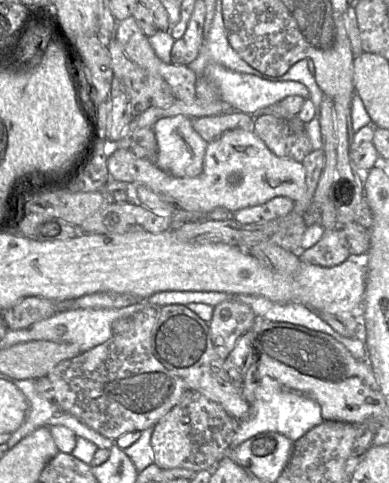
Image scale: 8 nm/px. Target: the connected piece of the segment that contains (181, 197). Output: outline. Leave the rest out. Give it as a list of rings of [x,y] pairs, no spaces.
[[[240,128],[227,131],[208,143],[203,171],[196,177],[174,177],[161,170],[152,160],[138,158],[129,148],[121,146],[109,148],[107,166],[111,179],[137,186],[145,185],[157,193],[173,198],[184,209],[204,215],[208,215],[217,207],[234,213],[279,196],[288,197],[295,202],[307,191],[302,162],[276,156],[253,131]]]

